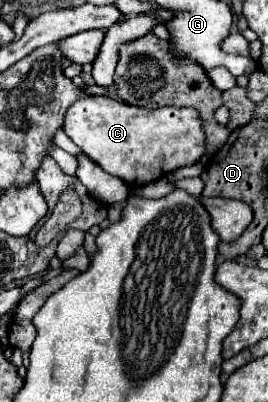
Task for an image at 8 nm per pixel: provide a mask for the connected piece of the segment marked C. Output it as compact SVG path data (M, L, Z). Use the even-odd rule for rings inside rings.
M88 95L70 106L64 132L92 162L108 174L122 178L128 186L144 186L168 172L196 164L204 154L206 142L202 120L194 108L164 106L150 110L99 95ZM160 132L174 132L178 138L174 138L174 144L170 146L168 138L166 142L154 138L154 134L158 136Z

